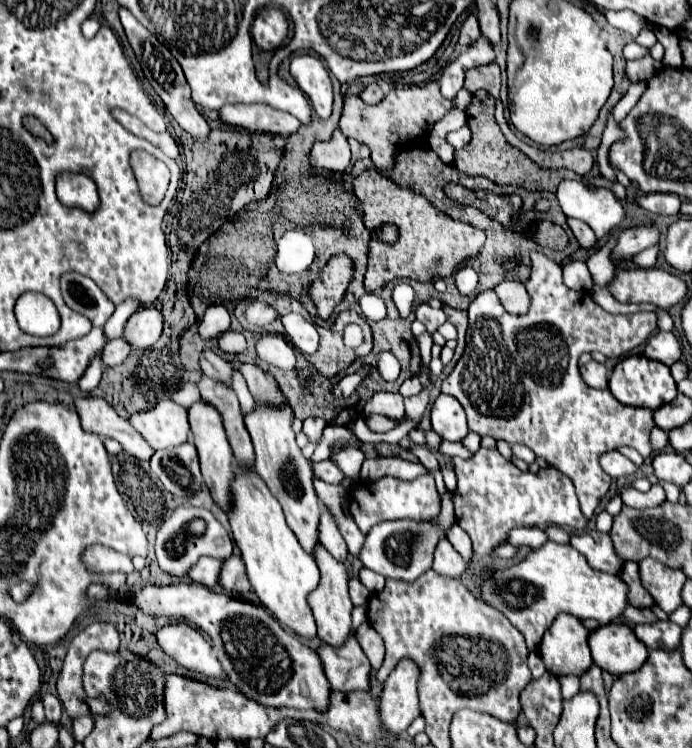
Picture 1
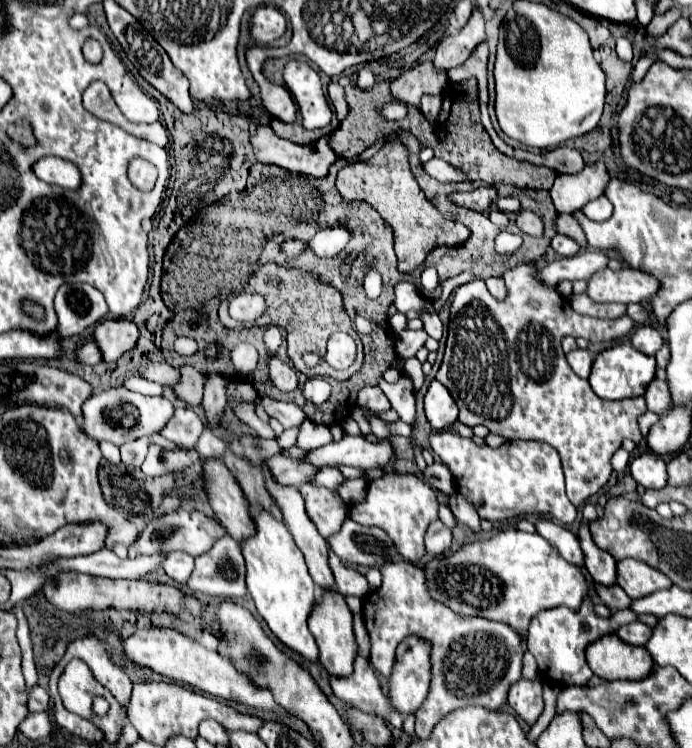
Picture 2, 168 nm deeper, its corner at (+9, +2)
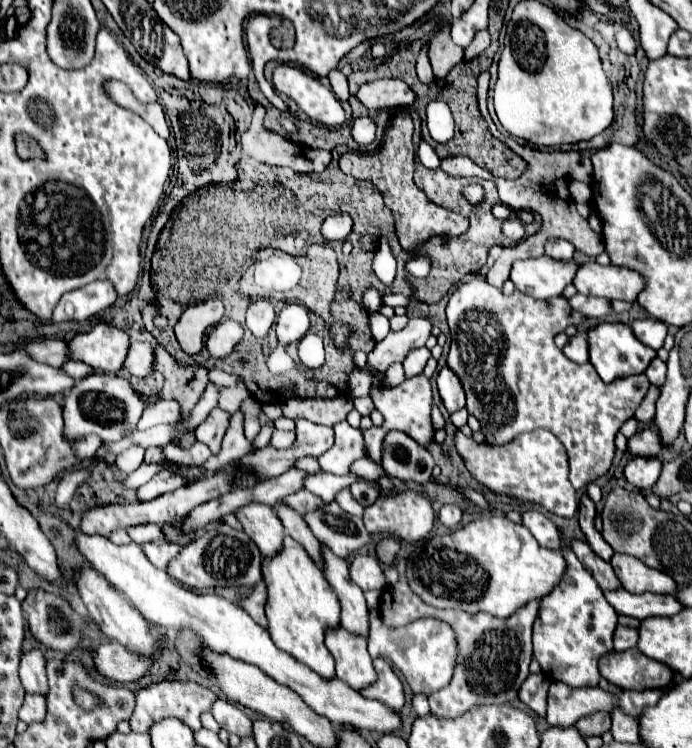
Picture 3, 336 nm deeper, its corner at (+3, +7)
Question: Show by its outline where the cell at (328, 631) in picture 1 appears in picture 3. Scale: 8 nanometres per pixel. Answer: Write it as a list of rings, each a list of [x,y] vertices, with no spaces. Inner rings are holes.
[[[344,628],[328,630],[326,648],[336,660],[336,678],[348,682],[354,690],[364,690],[376,682],[372,658],[366,650],[366,638],[356,638]]]

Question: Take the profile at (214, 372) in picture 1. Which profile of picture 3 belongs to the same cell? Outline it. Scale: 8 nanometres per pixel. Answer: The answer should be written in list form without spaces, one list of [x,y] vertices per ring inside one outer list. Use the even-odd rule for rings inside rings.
[[[214,408],[208,414],[208,418],[204,420],[204,424],[194,430],[196,440],[208,444],[208,448],[212,450],[212,454],[218,454],[220,452],[222,438],[224,438],[226,428],[228,428],[228,420],[230,420],[230,414],[228,412],[220,410],[220,408]]]

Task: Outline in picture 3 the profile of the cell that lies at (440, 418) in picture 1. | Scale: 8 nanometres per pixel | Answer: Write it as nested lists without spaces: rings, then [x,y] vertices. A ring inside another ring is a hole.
[[[444,366],[440,370],[436,382],[438,382],[440,398],[442,398],[442,402],[444,402],[448,412],[456,412],[456,410],[464,408],[466,394],[464,394],[464,388],[462,388],[462,382],[460,382],[460,378],[448,366]]]

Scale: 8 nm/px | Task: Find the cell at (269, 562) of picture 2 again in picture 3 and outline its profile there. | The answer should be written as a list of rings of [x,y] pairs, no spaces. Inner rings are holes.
[[[284,538],[284,548],[274,556],[262,562],[264,580],[268,584],[268,602],[266,616],[270,622],[270,636],[274,644],[294,656],[296,660],[310,666],[322,678],[334,678],[334,658],[324,646],[326,630],[340,626],[340,602],[334,588],[324,578],[320,566],[300,550],[292,542],[292,538]]]

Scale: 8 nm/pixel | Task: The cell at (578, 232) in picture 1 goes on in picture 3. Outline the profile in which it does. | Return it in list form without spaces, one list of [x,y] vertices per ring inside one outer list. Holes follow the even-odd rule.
[[[550,238],[544,244],[544,250],[546,250],[546,256],[554,260],[572,260],[572,254],[574,254],[574,246],[562,238]]]

